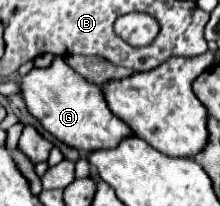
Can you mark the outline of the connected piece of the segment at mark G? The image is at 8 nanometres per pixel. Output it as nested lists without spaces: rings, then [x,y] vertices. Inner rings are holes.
[[[56,57],[50,67],[32,69],[20,79],[20,87],[28,111],[40,119],[42,127],[78,151],[92,153],[100,149],[116,149],[122,139],[134,135],[130,127],[108,109],[102,89],[76,75],[62,57]]]

